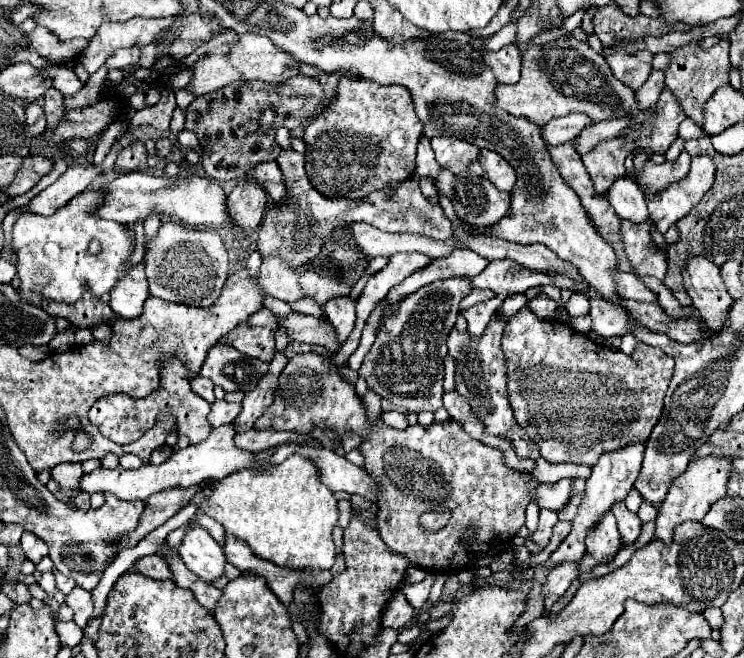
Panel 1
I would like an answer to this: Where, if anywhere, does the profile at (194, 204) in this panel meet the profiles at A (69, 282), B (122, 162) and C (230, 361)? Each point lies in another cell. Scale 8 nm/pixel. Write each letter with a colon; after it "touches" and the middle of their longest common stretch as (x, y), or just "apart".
A: touches (105, 218)
B: touches (134, 171)
C: apart

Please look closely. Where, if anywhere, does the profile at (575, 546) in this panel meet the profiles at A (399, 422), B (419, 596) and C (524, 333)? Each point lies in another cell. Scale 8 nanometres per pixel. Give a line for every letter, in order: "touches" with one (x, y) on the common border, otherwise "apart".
A: apart
B: apart
C: touches (617, 450)

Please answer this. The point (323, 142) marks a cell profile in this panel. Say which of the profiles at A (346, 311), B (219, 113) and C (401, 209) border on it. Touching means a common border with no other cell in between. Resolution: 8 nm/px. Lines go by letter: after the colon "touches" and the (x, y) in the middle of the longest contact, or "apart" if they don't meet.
A: apart
B: touches (317, 114)
C: touches (344, 197)

